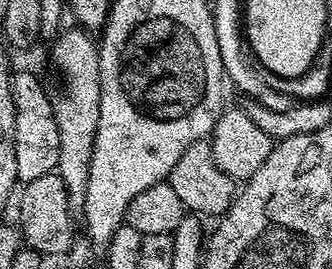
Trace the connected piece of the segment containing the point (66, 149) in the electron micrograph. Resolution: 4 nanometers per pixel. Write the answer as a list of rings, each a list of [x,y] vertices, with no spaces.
[[[74,27],[62,30],[56,39],[51,55],[61,71],[65,85],[61,95],[53,99],[53,112],[59,126],[60,153],[57,172],[63,179],[73,209],[84,206],[87,181],[90,179],[91,153],[94,152],[95,133],[99,121],[98,44],[84,28]]]

